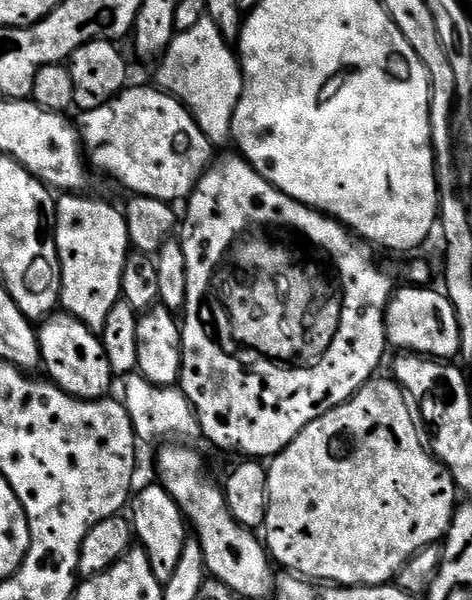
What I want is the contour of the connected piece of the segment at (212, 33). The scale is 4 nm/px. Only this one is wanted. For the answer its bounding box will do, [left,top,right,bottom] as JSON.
[154,18,243,144]

